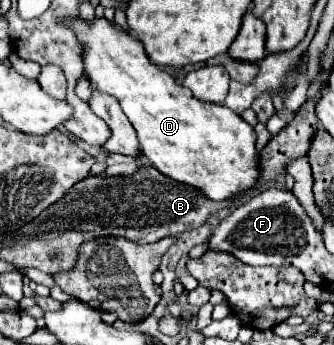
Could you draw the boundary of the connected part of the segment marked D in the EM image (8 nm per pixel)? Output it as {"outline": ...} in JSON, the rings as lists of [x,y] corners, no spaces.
{"outline":[[[67,17],[61,19],[63,25],[75,31],[79,45],[81,45],[81,57],[83,57],[83,73],[89,79],[91,87],[95,91],[107,93],[115,97],[135,127],[139,135],[139,145],[143,155],[151,161],[155,169],[165,173],[167,177],[193,185],[201,189],[209,199],[223,201],[229,199],[249,187],[255,185],[259,171],[257,171],[257,151],[255,151],[255,131],[249,123],[241,119],[235,111],[229,111],[229,107],[219,103],[207,103],[193,97],[193,93],[187,91],[187,87],[179,85],[167,71],[159,69],[155,63],[151,63],[141,47],[141,43],[115,25],[113,21],[107,21],[105,17],[95,17],[93,21],[87,21],[83,17]]]}

